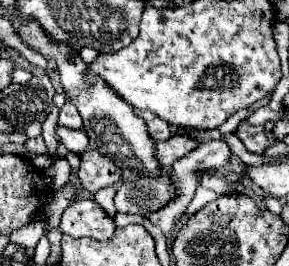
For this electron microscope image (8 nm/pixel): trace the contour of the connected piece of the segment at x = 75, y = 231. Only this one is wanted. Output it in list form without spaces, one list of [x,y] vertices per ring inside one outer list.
[[[76,200],[64,210],[60,230],[72,238],[88,236],[94,240],[108,240],[112,238],[116,224],[94,200]]]

